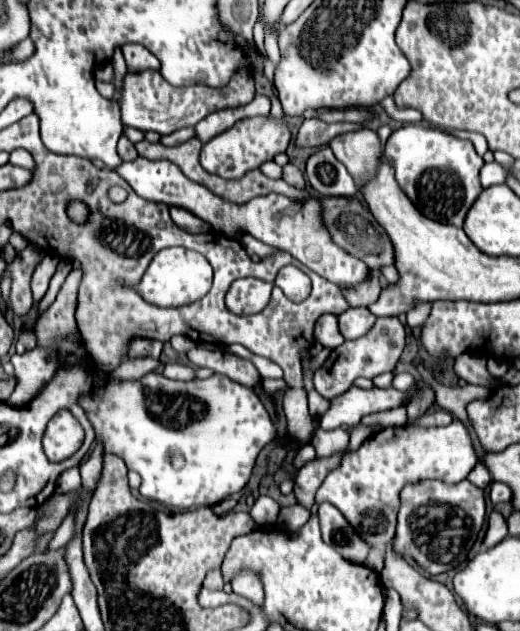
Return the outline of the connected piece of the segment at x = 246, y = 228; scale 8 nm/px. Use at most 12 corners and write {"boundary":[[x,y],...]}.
{"boundary":[[171,161],[115,169],[149,201],[181,207],[227,237],[291,251],[339,287],[369,267],[333,243],[317,197],[269,193],[243,205]]}

